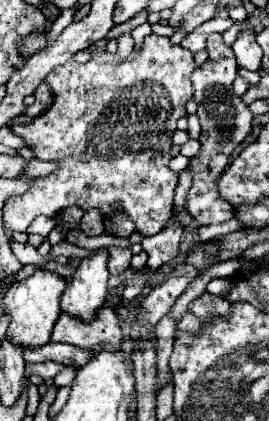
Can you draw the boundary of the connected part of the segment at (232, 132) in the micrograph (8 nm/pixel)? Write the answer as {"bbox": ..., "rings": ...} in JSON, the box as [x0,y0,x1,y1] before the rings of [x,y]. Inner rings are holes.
{"bbox":[186,34,252,224],"rings":[[[214,34],[214,40],[208,40],[208,62],[200,66],[192,74],[192,84],[194,84],[194,100],[198,102],[198,116],[202,124],[202,134],[200,134],[200,144],[202,152],[190,160],[192,168],[192,188],[186,198],[186,208],[188,212],[200,222],[200,224],[218,224],[234,218],[232,206],[220,198],[218,194],[218,178],[222,170],[228,166],[230,154],[236,152],[238,144],[246,138],[246,134],[252,128],[252,114],[248,106],[242,104],[238,96],[232,92],[232,82],[236,78],[236,58],[230,46],[222,42],[220,34]]]}

